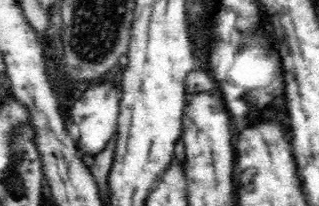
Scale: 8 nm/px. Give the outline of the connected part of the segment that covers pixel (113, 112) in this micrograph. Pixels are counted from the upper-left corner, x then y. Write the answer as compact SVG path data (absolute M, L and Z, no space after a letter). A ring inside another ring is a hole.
M92 82L86 92L74 102L72 106L72 124L76 126L78 137L80 137L79 147L89 154L98 155L105 149L107 144L114 138L113 134L117 132L117 123L119 122L119 109L121 101L121 92L114 88L110 82Z

